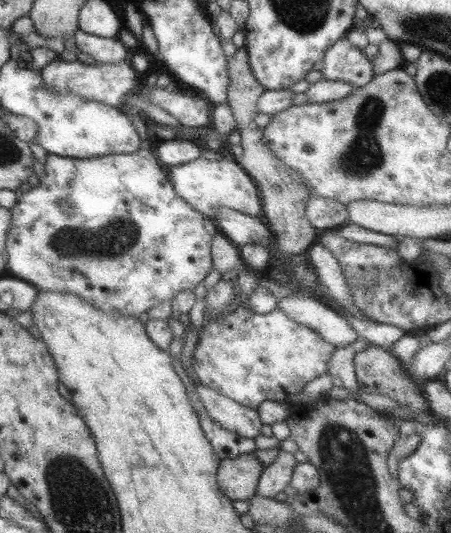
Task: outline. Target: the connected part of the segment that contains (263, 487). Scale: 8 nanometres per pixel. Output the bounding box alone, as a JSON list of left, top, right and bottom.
[255,448,296,498]

